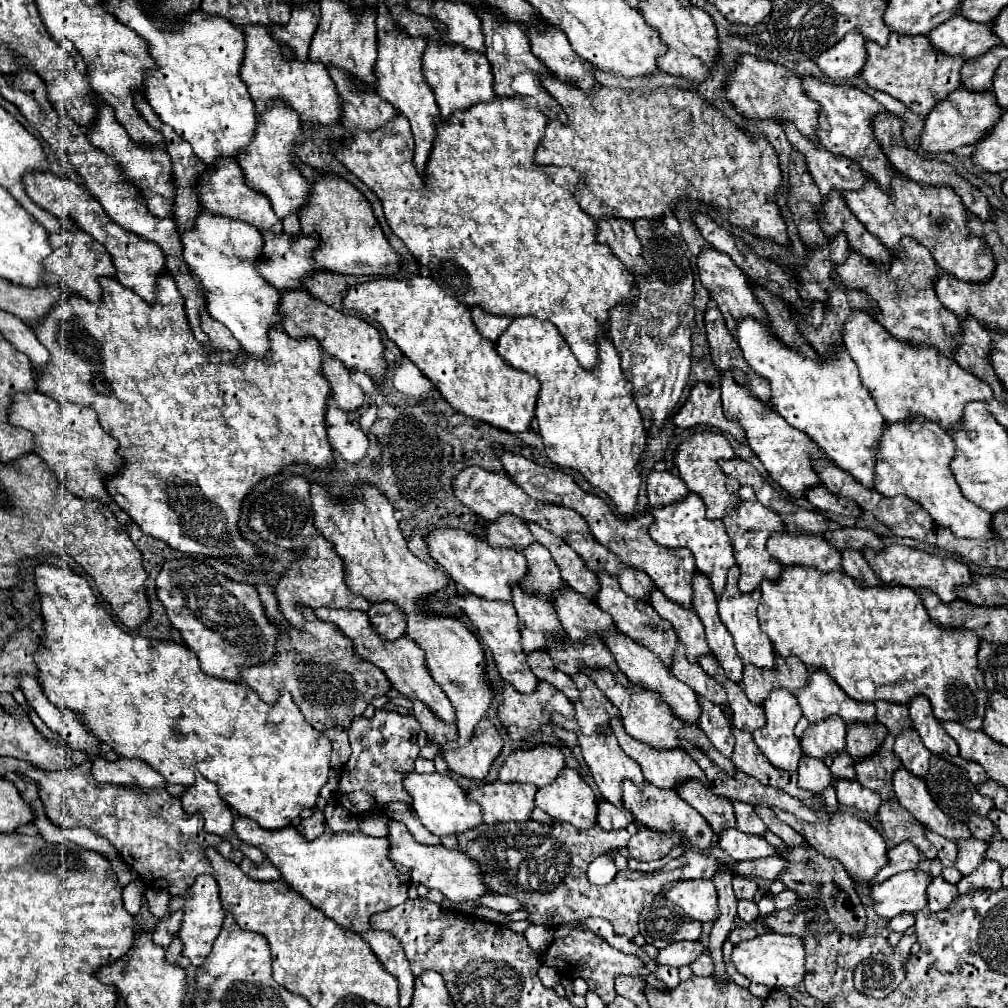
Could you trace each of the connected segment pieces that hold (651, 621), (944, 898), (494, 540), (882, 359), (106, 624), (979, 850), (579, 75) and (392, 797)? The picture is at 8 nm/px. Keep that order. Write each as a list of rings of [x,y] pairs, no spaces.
[[[598,574],[598,580],[600,580],[600,592],[596,596],[596,604],[612,616],[616,628],[622,634],[626,634],[628,638],[632,638],[640,646],[646,646],[650,652],[654,652],[664,662],[666,668],[670,668],[672,666],[672,656],[674,656],[674,650],[676,650],[676,644],[678,644],[678,638],[676,638],[676,632],[674,632],[672,624],[668,624],[664,618],[660,618],[658,612],[648,602],[640,602],[636,598],[626,596],[622,592],[618,580],[614,580],[610,574]]]
[[[938,876],[928,886],[928,908],[932,912],[942,912],[944,908],[948,908],[954,902],[956,896],[958,896],[956,886],[946,882],[942,876]]]
[[[502,516],[496,524],[484,528],[486,540],[492,548],[514,548],[524,550],[528,544],[534,544],[532,532],[528,530],[526,522],[520,522],[516,516]]]
[[[854,312],[848,318],[848,324],[844,326],[844,346],[848,350],[848,354],[852,356],[852,360],[856,362],[858,370],[860,370],[860,378],[864,382],[864,386],[870,390],[870,394],[874,396],[880,414],[890,422],[908,422],[914,420],[918,416],[940,424],[946,432],[950,430],[960,430],[962,428],[962,418],[964,418],[964,408],[968,402],[972,400],[982,400],[988,402],[994,398],[992,388],[986,382],[980,382],[974,374],[966,372],[964,368],[960,368],[956,362],[944,358],[942,354],[938,354],[936,348],[930,346],[912,346],[906,342],[898,342],[896,338],[892,338],[884,326],[880,326],[874,318],[870,318],[864,312]]]
[[[38,566],[36,568],[36,586],[40,592],[40,602],[42,602],[42,618],[44,618],[44,630],[46,630],[46,638],[48,638],[48,646],[40,644],[40,652],[36,654],[36,662],[40,668],[40,684],[46,692],[46,696],[52,700],[56,707],[63,710],[67,708],[72,712],[78,712],[82,716],[82,720],[86,722],[86,726],[96,732],[96,736],[108,746],[112,748],[116,754],[124,756],[124,758],[140,758],[144,762],[148,762],[156,772],[160,772],[164,776],[164,780],[168,784],[182,784],[182,786],[192,786],[194,784],[194,772],[198,770],[200,774],[204,774],[208,780],[214,780],[216,784],[220,784],[220,796],[222,800],[236,810],[238,816],[246,816],[246,818],[254,818],[260,828],[264,830],[280,830],[292,824],[292,816],[300,816],[300,812],[304,810],[312,810],[316,806],[316,800],[320,796],[320,788],[326,784],[328,780],[328,770],[330,770],[330,740],[328,736],[324,736],[322,732],[318,732],[316,728],[312,728],[304,714],[298,710],[298,706],[294,704],[290,693],[286,690],[281,692],[281,696],[276,702],[276,706],[268,706],[266,702],[262,702],[262,698],[252,692],[246,684],[230,684],[226,680],[216,680],[214,676],[208,676],[204,672],[200,672],[198,660],[194,656],[194,652],[182,644],[174,644],[174,642],[158,642],[158,640],[150,640],[150,638],[142,638],[142,636],[134,636],[134,634],[126,634],[124,630],[120,630],[114,620],[110,618],[110,614],[104,610],[104,606],[98,602],[98,598],[94,596],[92,588],[88,586],[88,582],[74,574],[70,568],[60,568],[60,566]]]
[[[970,838],[970,840],[964,840],[964,842],[958,842],[958,860],[956,860],[956,868],[968,876],[972,874],[980,862],[984,860],[984,852],[988,850],[988,844],[982,842],[982,840],[976,840],[976,838]]]
[[[546,24],[544,34],[528,32],[528,38],[532,44],[532,52],[554,72],[554,76],[564,82],[576,84],[576,88],[580,88],[582,92],[590,92],[598,86],[594,68],[586,60],[580,60],[576,52],[572,52],[564,32]]]
[[[378,708],[372,718],[356,716],[348,728],[352,754],[342,768],[336,802],[356,818],[390,802],[404,802],[410,806],[412,798],[408,796],[402,780],[406,774],[414,772],[414,762],[420,752],[420,746],[414,742],[418,732],[420,724],[416,724],[410,714],[404,716],[394,710]]]

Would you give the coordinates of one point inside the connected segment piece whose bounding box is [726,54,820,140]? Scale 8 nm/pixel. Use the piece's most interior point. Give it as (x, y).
(760, 90)

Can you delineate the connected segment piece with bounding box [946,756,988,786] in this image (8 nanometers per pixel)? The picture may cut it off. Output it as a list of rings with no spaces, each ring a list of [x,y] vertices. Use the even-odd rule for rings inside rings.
[[[946,756],[946,758],[952,760],[956,766],[964,768],[964,770],[968,772],[968,776],[970,776],[970,780],[972,780],[974,786],[988,782],[988,776],[986,776],[984,768],[982,768],[978,762],[970,762],[970,760],[964,760],[964,758],[960,758],[960,756],[954,756],[954,758],[952,758],[952,756]]]

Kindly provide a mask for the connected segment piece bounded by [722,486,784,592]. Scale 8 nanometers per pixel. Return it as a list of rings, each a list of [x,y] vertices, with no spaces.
[[[742,486],[738,490],[740,494],[740,502],[738,506],[734,506],[734,510],[728,512],[728,516],[722,518],[724,526],[726,526],[726,532],[732,540],[732,546],[734,546],[734,556],[736,556],[736,564],[740,568],[740,580],[738,580],[738,588],[740,592],[752,592],[756,588],[760,588],[760,584],[764,580],[770,580],[770,582],[776,582],[780,572],[782,572],[782,566],[776,564],[770,554],[766,552],[766,542],[772,534],[784,534],[784,524],[780,520],[780,516],[770,510],[770,508],[764,508],[756,496],[754,496],[754,490],[748,488],[748,486]]]

